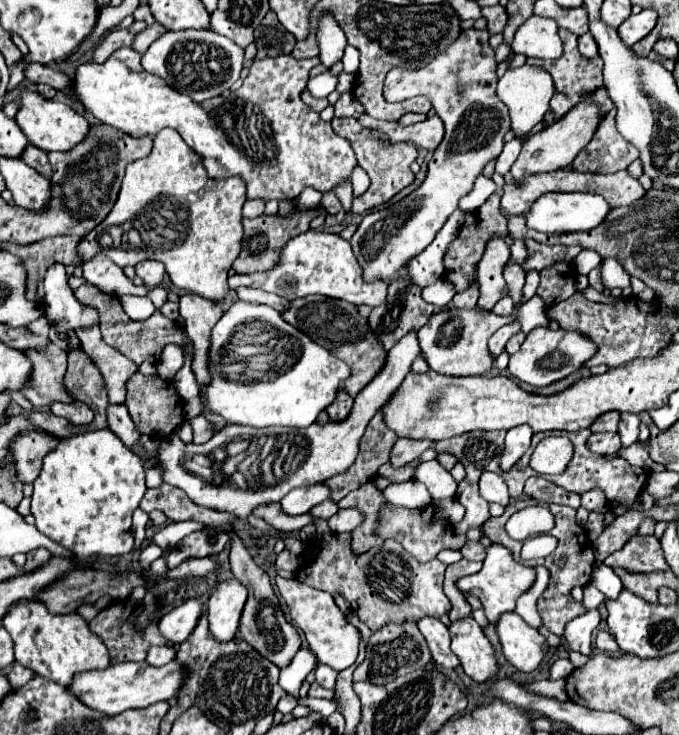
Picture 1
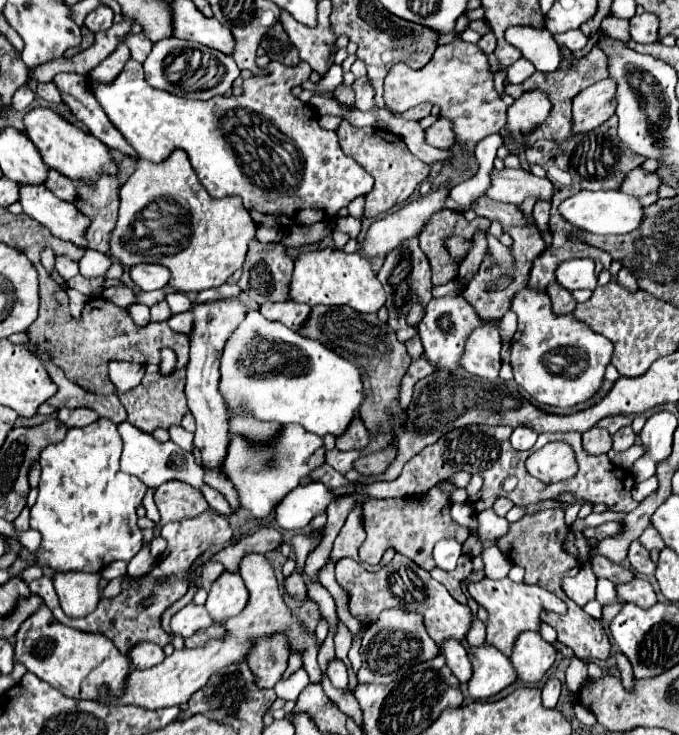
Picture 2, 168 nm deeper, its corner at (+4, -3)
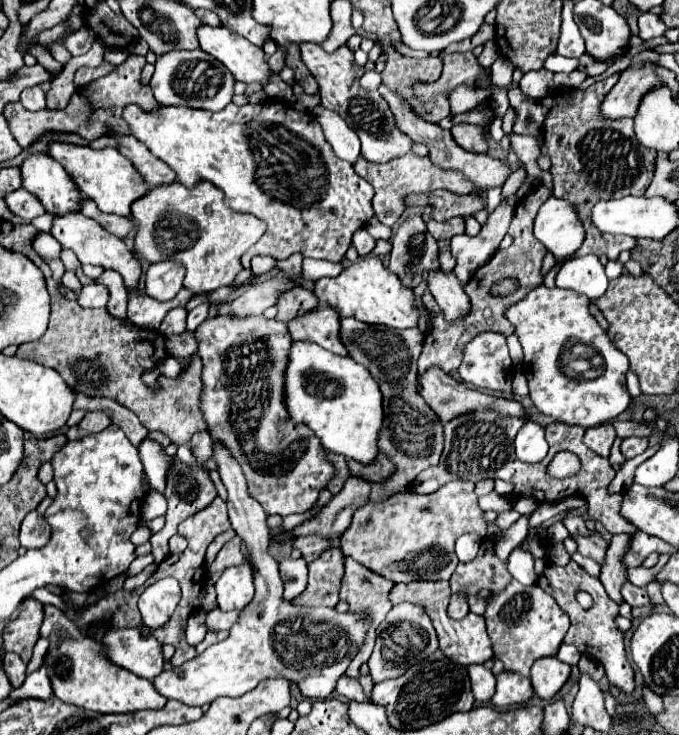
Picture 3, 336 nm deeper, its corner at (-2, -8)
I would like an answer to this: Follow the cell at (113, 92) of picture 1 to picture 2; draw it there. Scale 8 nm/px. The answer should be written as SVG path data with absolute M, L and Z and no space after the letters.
M128 60L120 76L110 84L100 84L94 90L94 96L110 122L136 148L140 158L150 162L164 162L172 150L184 150L190 156L192 168L196 170L200 182L206 186L208 194L212 198L240 196L244 200L244 208L252 214L252 220L258 226L290 228L300 224L312 226L316 222L330 222L338 216L338 210L352 202L352 198L366 196L372 190L374 180L360 164L342 152L336 132L318 126L318 114L310 108L310 104L304 104L292 96L290 90L308 80L312 68L306 62L300 62L294 68L280 62L270 62L266 72L268 74L264 76L244 80L242 96L216 96L204 102L178 98L174 94L166 94L164 90L152 88L146 82L142 64Z

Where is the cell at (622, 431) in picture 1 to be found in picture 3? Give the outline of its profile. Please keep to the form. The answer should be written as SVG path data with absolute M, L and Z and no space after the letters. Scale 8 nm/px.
M628 437L628 439L622 441L622 453L626 455L626 459L640 455L642 451L646 451L646 447L648 447L646 437Z

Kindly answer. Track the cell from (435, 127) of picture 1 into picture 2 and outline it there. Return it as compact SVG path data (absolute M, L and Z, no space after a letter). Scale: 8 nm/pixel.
M440 118L438 122L434 122L428 128L428 142L432 142L432 146L436 148L452 148L456 144L456 136L452 130L452 122L448 122L446 118Z

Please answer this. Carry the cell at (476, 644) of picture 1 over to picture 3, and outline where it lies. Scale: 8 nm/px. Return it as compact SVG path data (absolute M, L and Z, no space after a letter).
M502 671L496 675L496 693L492 695L490 703L496 709L504 709L516 703L526 703L532 695L534 691L528 677L514 671Z

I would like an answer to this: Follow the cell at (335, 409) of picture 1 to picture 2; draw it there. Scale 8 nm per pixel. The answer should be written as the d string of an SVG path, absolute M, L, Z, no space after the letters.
M354 418L348 432L336 440L336 448L338 450L358 450L358 448L366 448L368 442L370 442L370 436L368 436L366 426L362 424L360 418Z

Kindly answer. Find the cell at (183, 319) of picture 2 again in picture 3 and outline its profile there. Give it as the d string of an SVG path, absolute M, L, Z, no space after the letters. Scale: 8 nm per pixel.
M210 317L202 321L194 337L204 363L202 413L212 439L226 443L244 469L250 495L268 515L290 515L308 511L322 487L334 475L318 437L298 423L286 419L282 407L282 371L290 335L284 323L266 317L232 319Z

